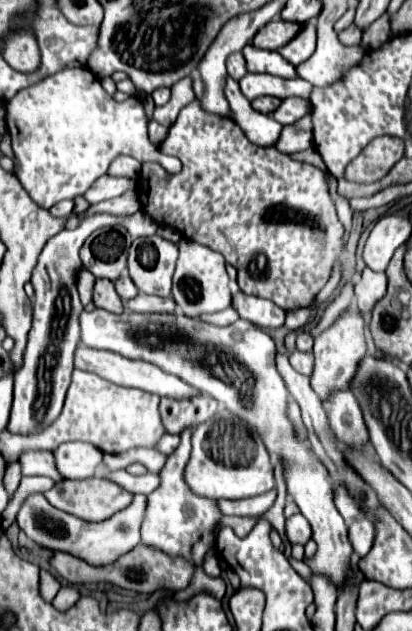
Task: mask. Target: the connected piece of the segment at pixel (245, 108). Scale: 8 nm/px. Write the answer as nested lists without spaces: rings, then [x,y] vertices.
[[[227,77],[225,97],[231,105],[233,121],[239,123],[247,139],[251,139],[259,147],[273,147],[277,143],[283,125],[279,125],[271,115],[263,115],[251,109],[251,103],[239,91],[239,83],[233,81],[231,77]]]

